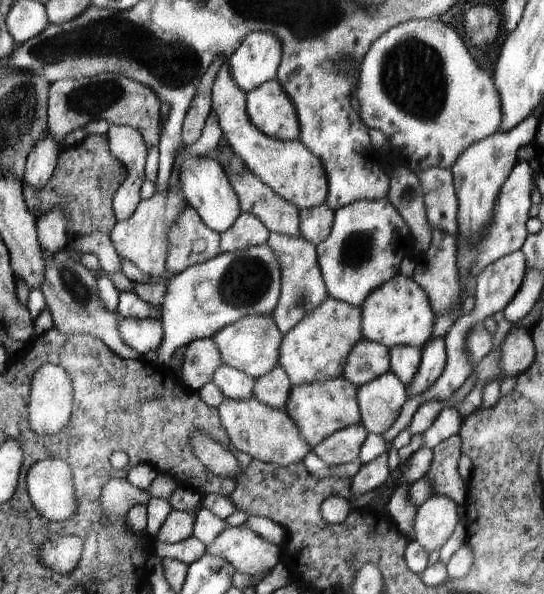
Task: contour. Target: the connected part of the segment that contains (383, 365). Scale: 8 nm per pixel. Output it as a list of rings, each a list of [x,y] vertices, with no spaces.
[[[360,339],[346,358],[342,377],[354,386],[360,387],[363,384],[390,372],[389,348],[372,342],[368,339]]]

